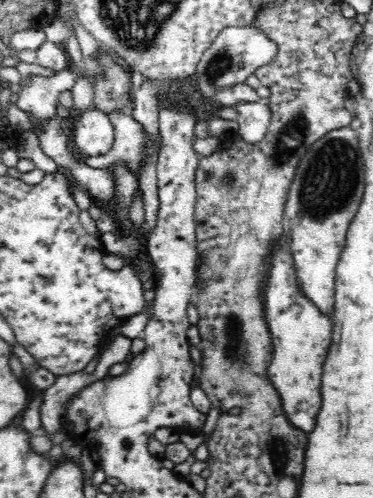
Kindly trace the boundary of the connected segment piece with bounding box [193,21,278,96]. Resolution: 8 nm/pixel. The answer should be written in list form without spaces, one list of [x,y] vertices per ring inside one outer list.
[[[255,21],[250,22],[248,26],[226,26],[199,61],[193,85],[204,96],[213,95],[213,90],[244,83],[249,76],[256,74],[258,68],[274,64],[276,58],[278,44],[268,38],[263,28],[257,26]]]

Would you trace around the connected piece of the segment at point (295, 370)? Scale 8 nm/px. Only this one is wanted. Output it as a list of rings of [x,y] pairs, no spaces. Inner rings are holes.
[[[284,234],[272,244],[266,256],[264,280],[260,280],[260,301],[273,342],[272,364],[267,373],[282,398],[290,422],[309,433],[316,426],[321,408],[321,376],[330,348],[333,320],[303,294],[290,246],[291,238]]]

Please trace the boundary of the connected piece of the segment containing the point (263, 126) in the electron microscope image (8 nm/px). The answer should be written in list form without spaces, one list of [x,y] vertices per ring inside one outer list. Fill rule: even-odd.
[[[258,100],[255,102],[241,101],[233,106],[236,110],[238,123],[237,133],[247,142],[256,144],[266,136],[272,122],[272,110],[268,102]]]

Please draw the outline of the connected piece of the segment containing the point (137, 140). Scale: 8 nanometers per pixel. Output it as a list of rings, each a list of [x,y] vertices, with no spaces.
[[[112,114],[109,118],[115,130],[112,148],[102,156],[88,156],[80,152],[76,154],[92,168],[106,168],[112,162],[125,162],[129,170],[139,173],[138,168],[142,166],[144,142],[146,142],[144,127],[132,116],[125,116],[125,114]]]

